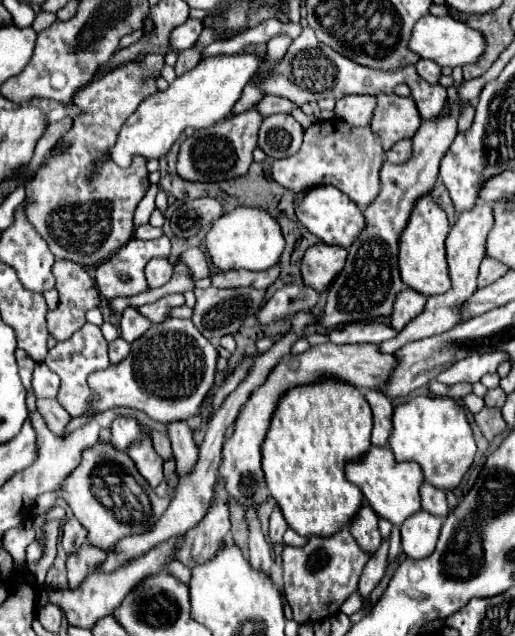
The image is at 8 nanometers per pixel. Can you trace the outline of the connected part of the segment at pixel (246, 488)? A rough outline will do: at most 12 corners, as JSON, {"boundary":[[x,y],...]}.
{"boundary":[[376,344],[286,354],[240,408],[218,478],[240,506],[266,502],[260,444],[294,386],[358,390],[396,366]]}

